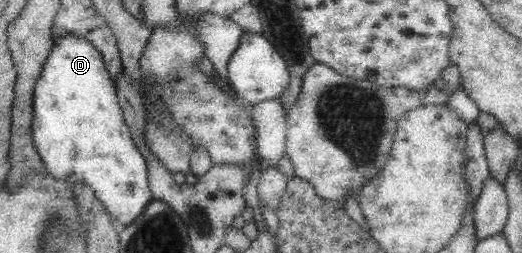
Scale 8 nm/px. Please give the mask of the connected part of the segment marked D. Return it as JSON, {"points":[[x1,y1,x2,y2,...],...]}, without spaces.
{"points":[[65,33,65,35,59,35,59,39,52,39,51,51,47,55,47,61,43,64,41,69,41,75,35,81,35,87,33,87,33,121,32,121,32,138,34,139,37,151,45,164,46,171,49,171,55,179,63,179,67,183,77,183,82,181,93,189,95,195,99,198,99,201,104,206,104,209,109,214,111,219,115,218,117,221,123,223,123,225,131,224,140,214,143,214,143,209,147,206,147,203,152,200,151,190,147,183,147,168,145,168,145,160,143,160,143,154,137,150,135,146,131,130,128,128,126,121,124,120,124,111,118,95,116,92,116,85,114,79,111,77,110,71,107,69,104,62,103,55,100,51,87,41,81,35,75,35,74,33]]}

